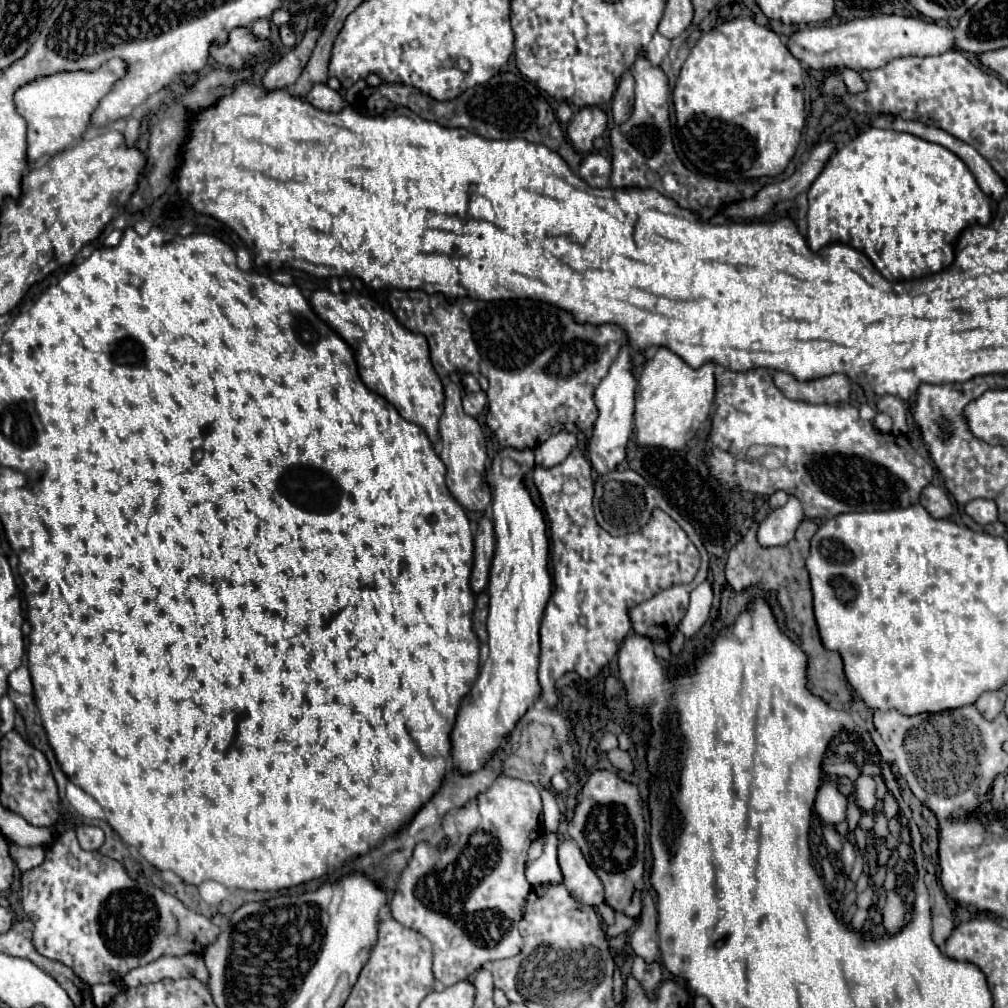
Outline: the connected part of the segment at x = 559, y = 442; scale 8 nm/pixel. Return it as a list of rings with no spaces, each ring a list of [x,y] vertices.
[[[559,432],[535,448],[535,464],[543,468],[557,466],[569,456],[575,444],[577,444],[575,434]]]

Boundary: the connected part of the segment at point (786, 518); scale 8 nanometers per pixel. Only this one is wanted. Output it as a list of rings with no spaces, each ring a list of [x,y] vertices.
[[[789,496],[787,504],[773,510],[759,526],[757,540],[761,546],[781,546],[787,544],[803,520],[803,508],[795,496]]]

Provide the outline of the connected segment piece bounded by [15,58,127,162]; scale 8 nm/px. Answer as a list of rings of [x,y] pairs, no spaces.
[[[111,58],[99,70],[93,72],[59,72],[53,76],[37,78],[15,92],[17,112],[27,120],[27,156],[37,162],[45,154],[55,154],[79,140],[89,124],[89,116],[97,108],[99,100],[111,90],[111,86],[123,78],[127,64],[119,58]]]

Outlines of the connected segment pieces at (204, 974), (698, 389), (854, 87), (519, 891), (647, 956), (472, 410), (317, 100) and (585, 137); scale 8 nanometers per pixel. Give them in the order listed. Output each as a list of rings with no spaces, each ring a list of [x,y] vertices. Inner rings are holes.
[[[185,954],[185,956],[163,956],[155,960],[153,964],[147,964],[143,968],[135,968],[129,972],[123,982],[125,986],[141,986],[149,982],[159,982],[163,978],[185,978],[195,976],[201,982],[207,982],[209,972],[203,964],[201,954]]]
[[[659,348],[657,354],[645,364],[637,388],[635,388],[635,444],[637,448],[665,448],[679,452],[699,430],[699,426],[709,418],[713,398],[715,398],[715,364],[705,364],[701,368],[687,366],[677,354],[667,348]]]
[[[843,68],[843,80],[845,80],[849,92],[861,92],[861,90],[865,90],[865,82],[861,80],[859,72],[855,72],[851,68]]]
[[[501,774],[487,792],[469,800],[463,808],[455,808],[443,818],[443,834],[447,846],[441,850],[429,842],[419,842],[413,858],[397,880],[391,898],[391,914],[407,928],[421,932],[433,944],[433,974],[443,986],[467,980],[485,962],[519,954],[521,934],[517,922],[523,916],[525,900],[531,884],[525,878],[527,850],[533,840],[543,834],[543,806],[535,784]]]
[[[648,889],[643,890],[643,912],[641,924],[635,928],[631,936],[631,948],[637,956],[641,956],[647,964],[653,964],[659,958],[657,948],[657,920],[655,920],[655,902]]]
[[[475,392],[475,394],[465,394],[463,396],[463,410],[469,414],[469,416],[479,416],[485,408],[485,402],[487,402],[487,396],[485,392]]]
[[[315,84],[311,92],[305,96],[305,100],[323,112],[339,112],[345,106],[345,100],[341,98],[341,94],[331,90],[325,84]]]
[[[597,106],[581,108],[567,126],[567,136],[573,144],[573,148],[579,154],[589,154],[593,148],[593,140],[603,134],[607,126],[607,116]]]

